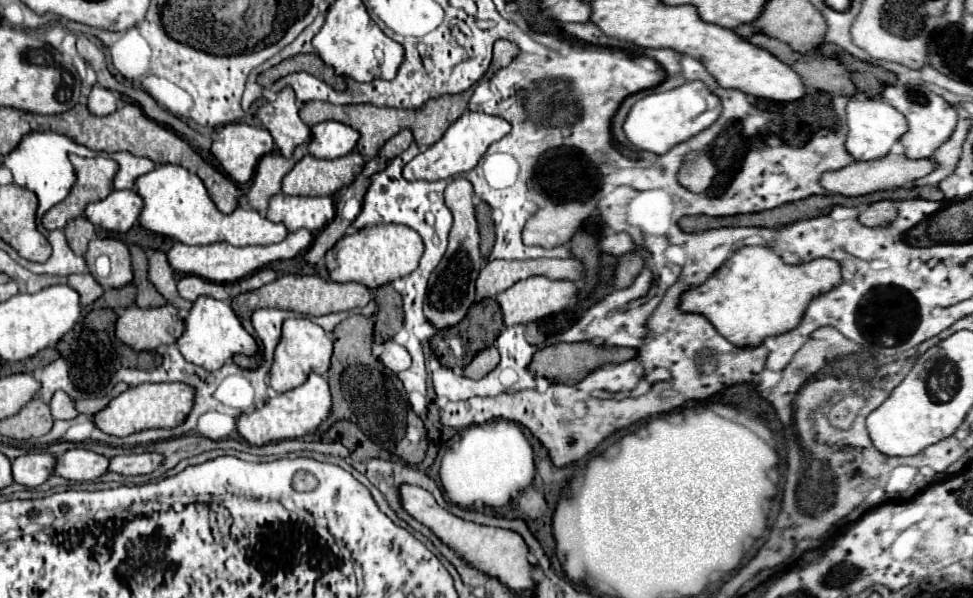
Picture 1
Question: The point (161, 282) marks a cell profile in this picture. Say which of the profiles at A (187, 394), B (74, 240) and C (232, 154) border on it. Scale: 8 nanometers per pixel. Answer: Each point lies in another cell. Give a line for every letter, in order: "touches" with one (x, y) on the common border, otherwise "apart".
A: apart
B: apart
C: apart

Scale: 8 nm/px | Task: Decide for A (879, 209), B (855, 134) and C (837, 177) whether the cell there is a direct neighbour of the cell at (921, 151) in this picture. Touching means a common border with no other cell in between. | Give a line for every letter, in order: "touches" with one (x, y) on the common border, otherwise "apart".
A: apart
B: touches (901, 114)
C: touches (908, 156)

